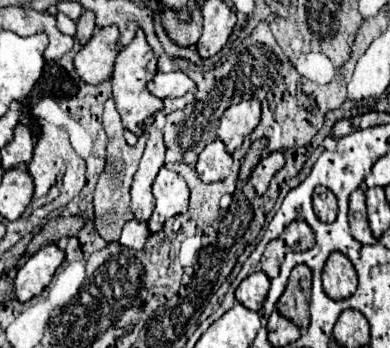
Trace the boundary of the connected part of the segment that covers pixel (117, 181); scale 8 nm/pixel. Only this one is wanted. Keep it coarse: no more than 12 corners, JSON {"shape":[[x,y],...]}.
{"shape":[[105,102],[107,166],[93,204],[95,228],[119,242],[133,220],[129,188],[147,134],[137,146],[123,138],[121,116]]}

